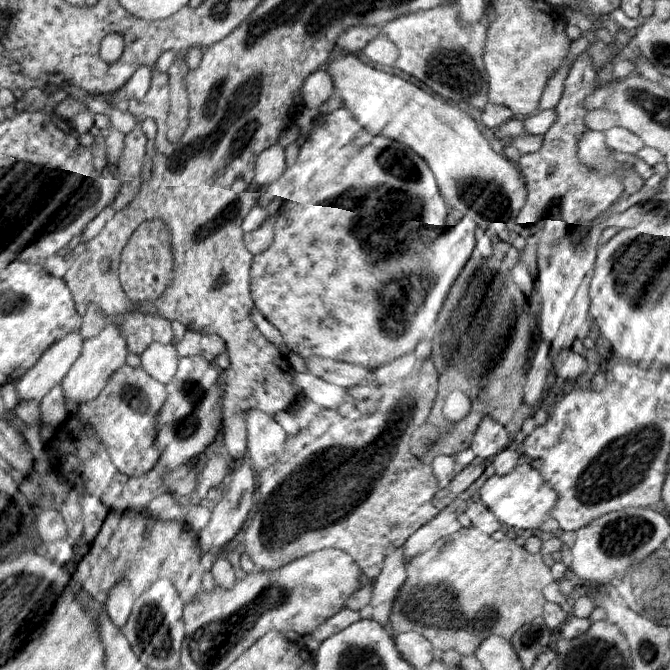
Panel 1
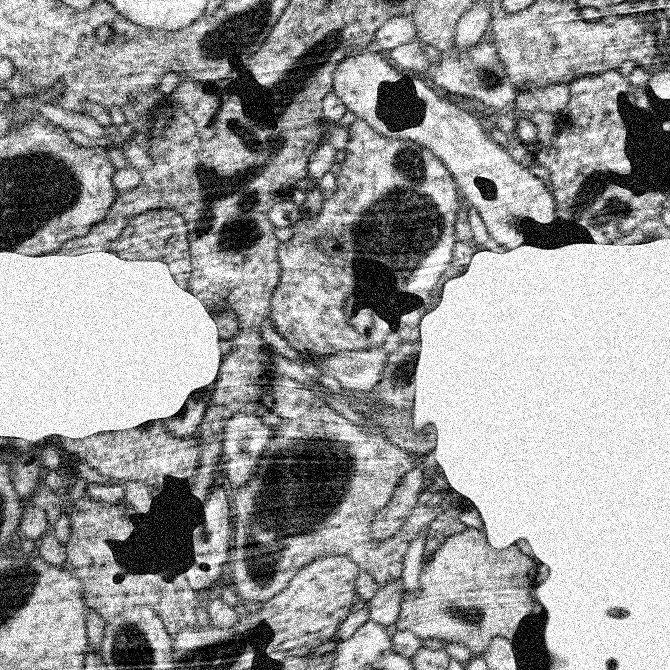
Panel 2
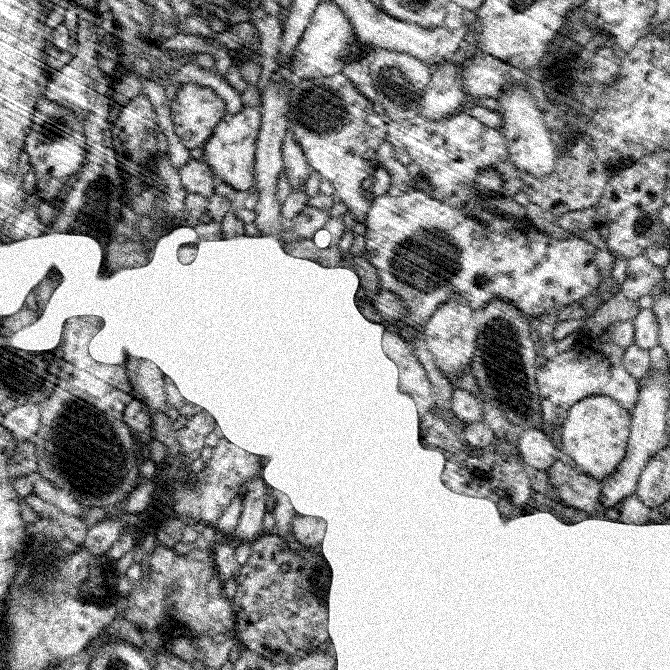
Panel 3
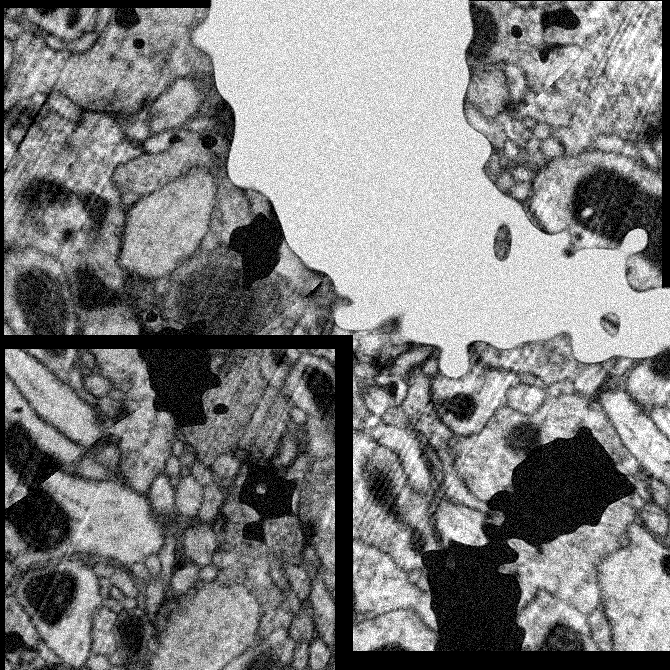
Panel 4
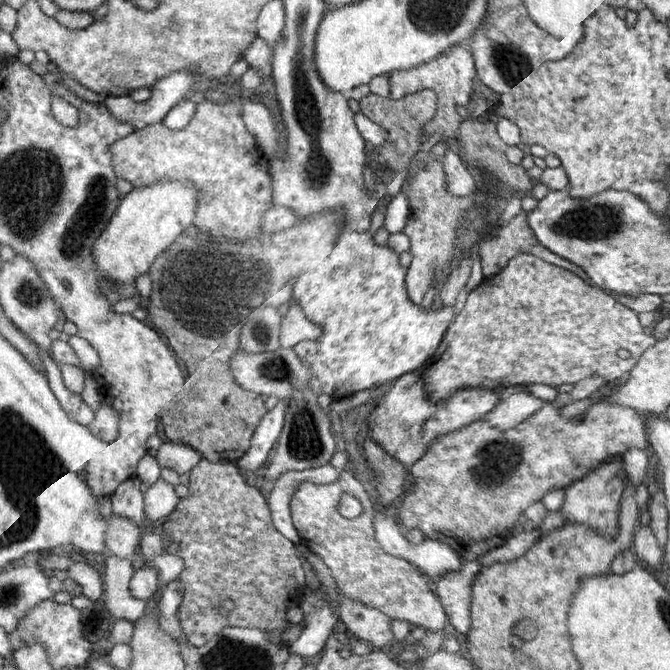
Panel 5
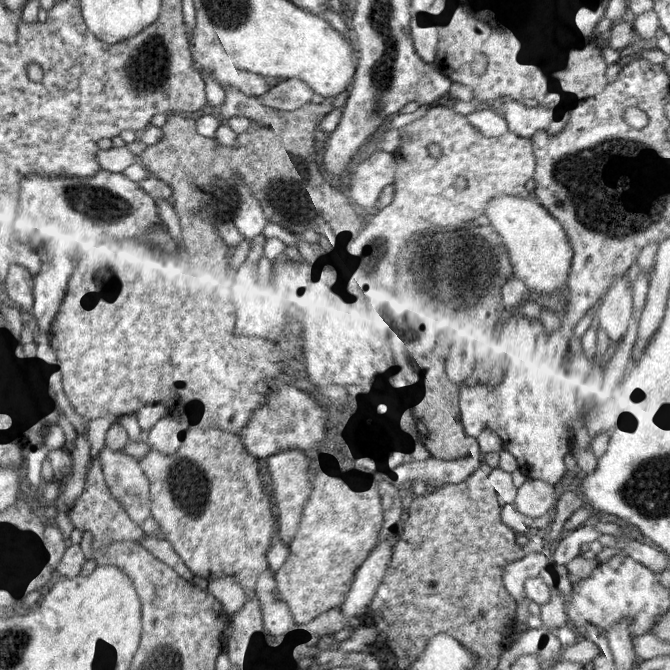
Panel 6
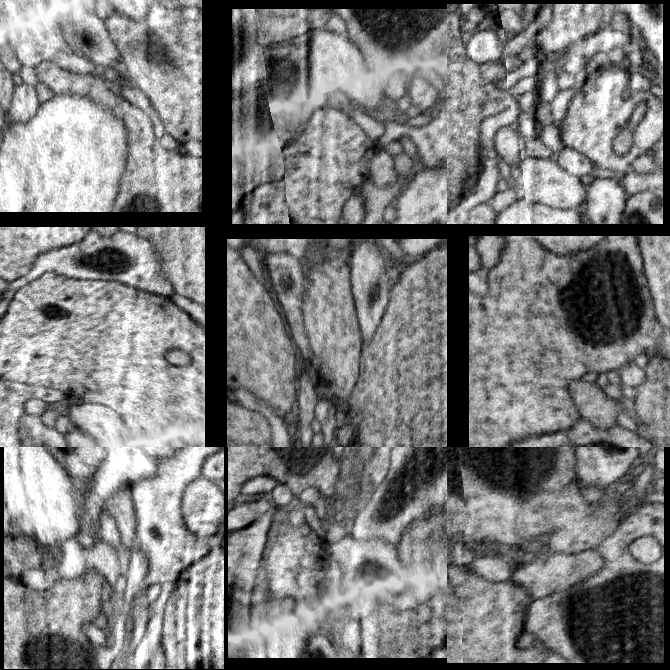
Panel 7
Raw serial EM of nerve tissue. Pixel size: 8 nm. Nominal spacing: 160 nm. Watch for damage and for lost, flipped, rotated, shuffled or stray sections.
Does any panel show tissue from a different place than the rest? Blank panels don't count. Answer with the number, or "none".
3

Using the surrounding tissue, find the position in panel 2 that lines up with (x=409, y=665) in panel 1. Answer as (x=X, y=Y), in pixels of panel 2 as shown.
(x=417, y=657)

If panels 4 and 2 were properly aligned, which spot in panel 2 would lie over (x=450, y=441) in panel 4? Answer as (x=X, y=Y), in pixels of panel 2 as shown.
(x=209, y=439)

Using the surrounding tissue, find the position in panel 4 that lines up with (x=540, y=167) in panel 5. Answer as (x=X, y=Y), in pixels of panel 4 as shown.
(x=526, y=146)

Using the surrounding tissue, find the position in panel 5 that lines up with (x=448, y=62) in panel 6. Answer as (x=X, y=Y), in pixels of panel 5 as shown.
(x=243, y=43)

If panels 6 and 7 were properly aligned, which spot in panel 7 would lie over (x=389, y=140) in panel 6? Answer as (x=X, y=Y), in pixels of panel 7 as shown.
(x=163, y=613)

